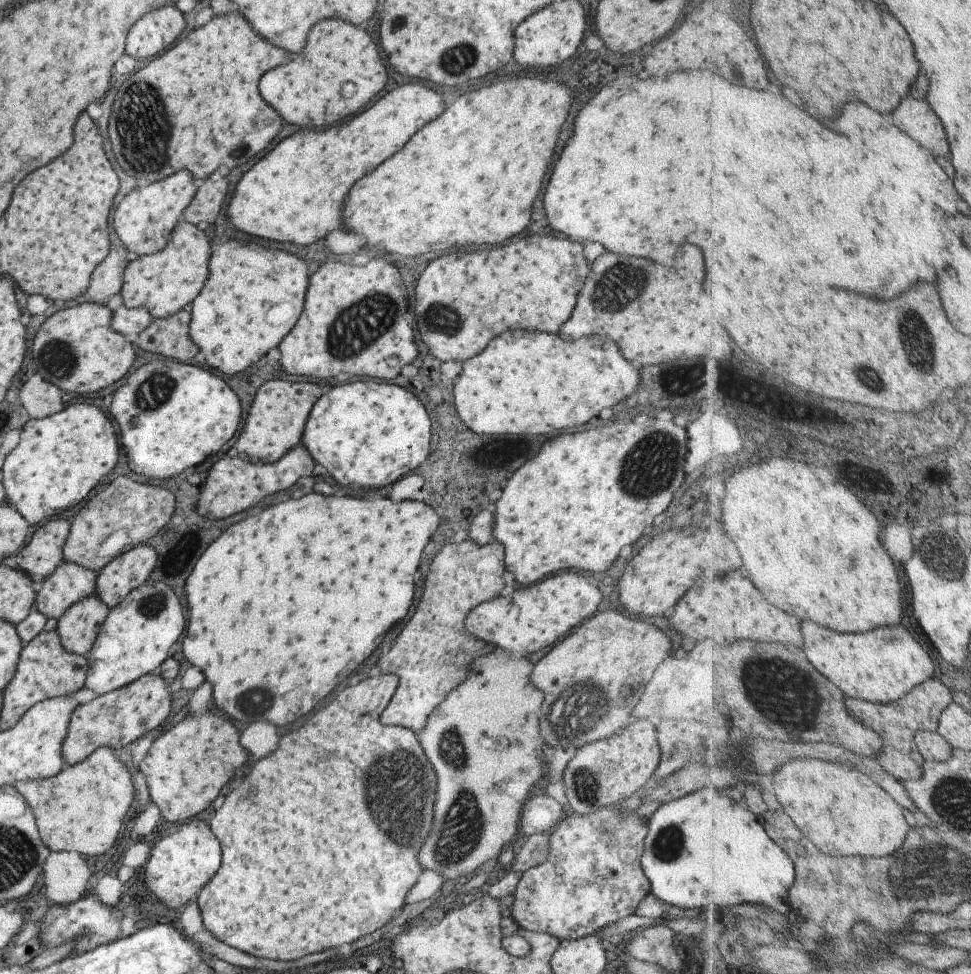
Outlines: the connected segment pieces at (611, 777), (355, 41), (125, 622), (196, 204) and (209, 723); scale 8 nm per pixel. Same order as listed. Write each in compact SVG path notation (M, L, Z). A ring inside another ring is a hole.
M635 718L618 733L604 739L595 739L575 749L562 772L567 803L578 814L618 804L646 786L650 777L658 772L659 763L656 728L647 720Z
M321 20L307 32L299 58L261 76L259 94L289 124L323 128L337 124L345 116L351 116L373 102L385 86L385 80L387 76L381 56L367 32L359 30L357 34L355 26L341 20ZM343 84L353 84L355 88L347 98L341 94Z
M147 580L135 587L118 605L108 610L105 620L99 625L95 640L87 651L87 672L84 687L93 694L102 695L133 682L147 673L156 672L159 665L169 654L171 644L181 636L185 626L181 604L175 598L173 590L163 582Z
M215 170L211 176L197 182L195 187L195 194L189 206L183 210L181 219L192 225L199 224L199 222L211 224L221 210L221 204L223 204L225 192L227 192L227 182Z
M201 714L195 720L183 720L155 738L139 762L139 772L145 776L149 798L167 822L183 822L205 810L231 780L237 768L247 760L239 746L235 726L217 714Z

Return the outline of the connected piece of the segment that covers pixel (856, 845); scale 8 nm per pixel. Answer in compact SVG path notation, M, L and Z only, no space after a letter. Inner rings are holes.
M795 758L774 774L774 794L783 810L826 855L885 858L905 844L912 829L903 807L867 774L817 758Z

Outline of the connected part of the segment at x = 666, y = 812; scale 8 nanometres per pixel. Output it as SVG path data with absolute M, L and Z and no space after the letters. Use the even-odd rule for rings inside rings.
M728 784L722 787L705 787L695 790L686 796L672 799L666 803L660 804L657 809L646 820L647 832L644 838L644 847L640 856L640 867L649 881L648 892L653 894L661 902L671 904L684 909L704 909L705 907L720 907L728 916L734 906L737 904L761 904L770 907L775 911L785 915L791 913L792 910L788 904L789 890L794 885L795 877L797 877L797 868L794 859L790 857L780 847L767 832L765 823L752 810L749 810L745 804L737 800L729 792Z

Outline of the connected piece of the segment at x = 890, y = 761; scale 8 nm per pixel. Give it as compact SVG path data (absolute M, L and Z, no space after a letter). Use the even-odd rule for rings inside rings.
M886 743L877 757L881 766L902 782L919 780L923 776L922 766L919 766L908 752L901 751Z

